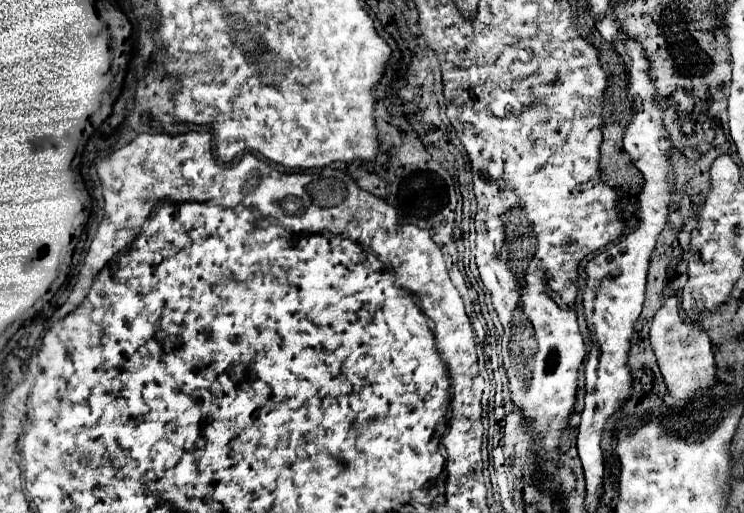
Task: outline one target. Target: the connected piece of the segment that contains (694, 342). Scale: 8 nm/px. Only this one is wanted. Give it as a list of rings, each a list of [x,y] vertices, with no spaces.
[[[669,297],[657,311],[651,323],[651,347],[657,355],[661,375],[665,379],[669,395],[677,401],[691,401],[699,391],[705,391],[717,381],[717,365],[711,351],[709,337],[699,327],[699,323],[689,323],[683,319],[679,309],[679,299]]]

